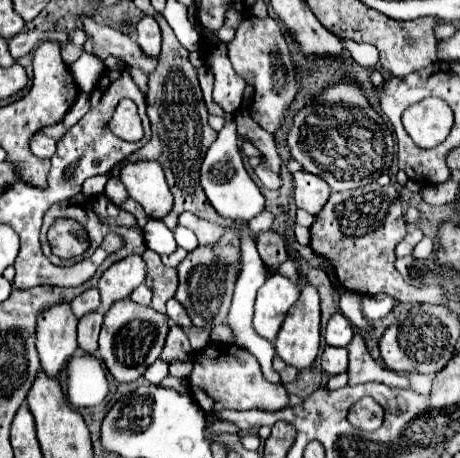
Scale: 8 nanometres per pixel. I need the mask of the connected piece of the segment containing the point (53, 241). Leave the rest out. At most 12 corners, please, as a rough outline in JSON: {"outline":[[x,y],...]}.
{"outline":[[59,218],[48,230],[52,254],[78,258],[89,247],[72,236],[72,219]]}

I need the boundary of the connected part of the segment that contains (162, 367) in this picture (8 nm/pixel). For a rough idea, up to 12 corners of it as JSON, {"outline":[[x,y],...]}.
{"outline":[[158,358],[144,374],[150,384],[168,376],[168,364]]}

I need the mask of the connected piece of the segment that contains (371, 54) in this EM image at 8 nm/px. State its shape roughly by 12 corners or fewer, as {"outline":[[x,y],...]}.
{"outline":[[342,38],[342,46],[362,66],[378,64],[372,44]]}

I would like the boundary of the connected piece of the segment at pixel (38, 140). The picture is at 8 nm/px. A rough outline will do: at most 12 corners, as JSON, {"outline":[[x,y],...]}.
{"outline":[[36,132],[30,149],[38,158],[50,158],[56,152],[56,142]]}

